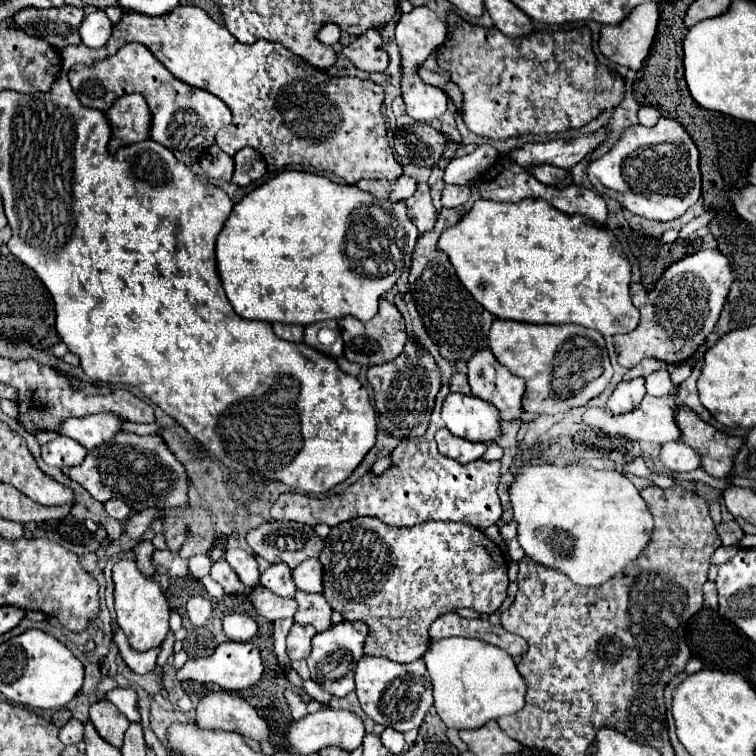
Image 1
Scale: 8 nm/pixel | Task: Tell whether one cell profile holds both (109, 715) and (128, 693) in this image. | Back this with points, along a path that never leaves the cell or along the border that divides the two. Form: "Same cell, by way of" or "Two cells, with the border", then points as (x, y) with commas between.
Two cells, with the border (106, 699), (109, 699), (123, 714), (125, 714), (125, 716), (132, 723)

